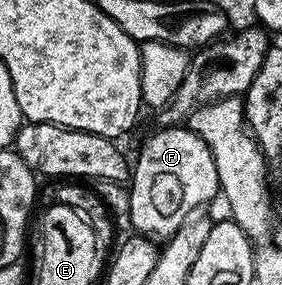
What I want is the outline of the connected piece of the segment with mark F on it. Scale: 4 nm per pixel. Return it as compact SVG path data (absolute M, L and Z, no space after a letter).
M161 126L141 144L137 152L137 161L131 164L131 181L128 185L131 198L131 228L134 233L150 237L154 241L164 242L174 236L213 195L219 192L216 166L210 150L203 138L197 136L189 126Z

